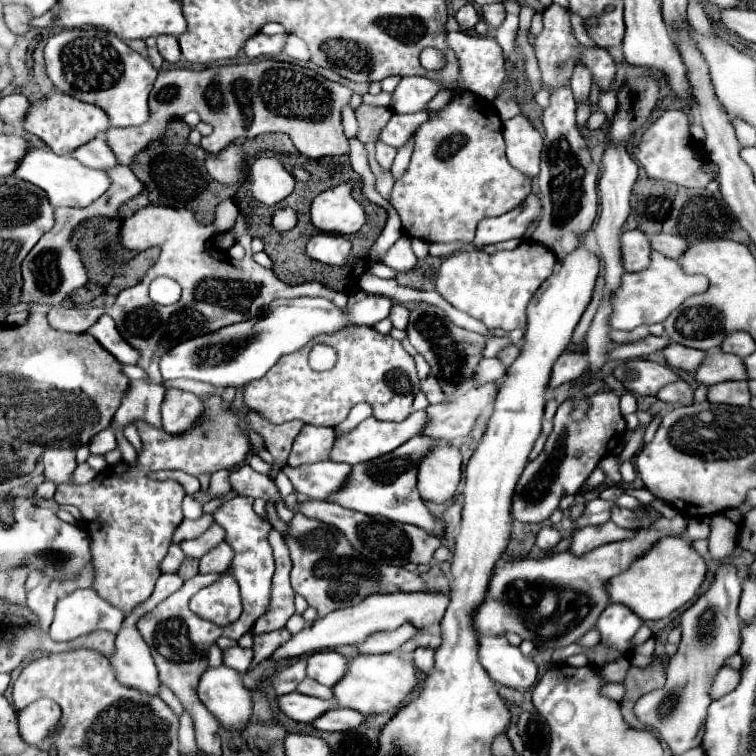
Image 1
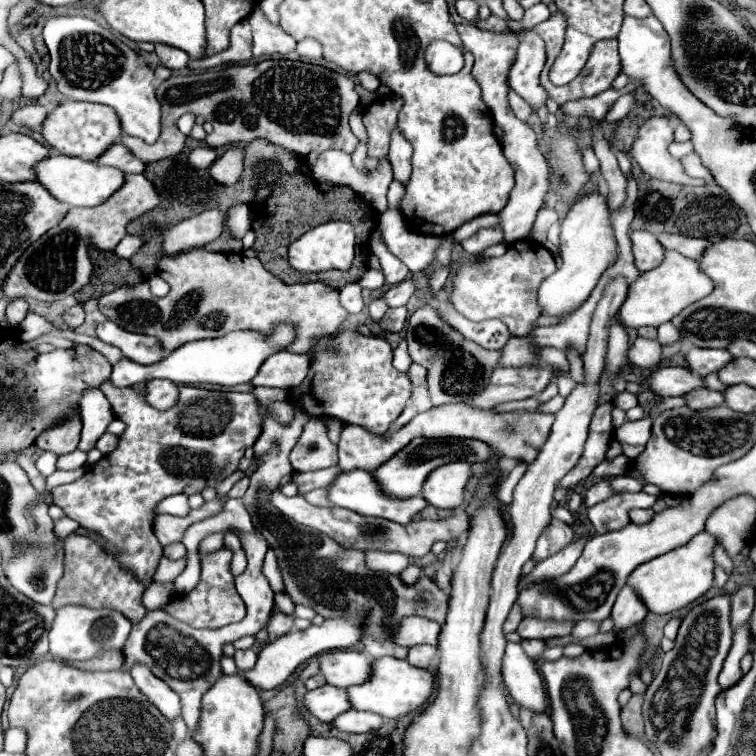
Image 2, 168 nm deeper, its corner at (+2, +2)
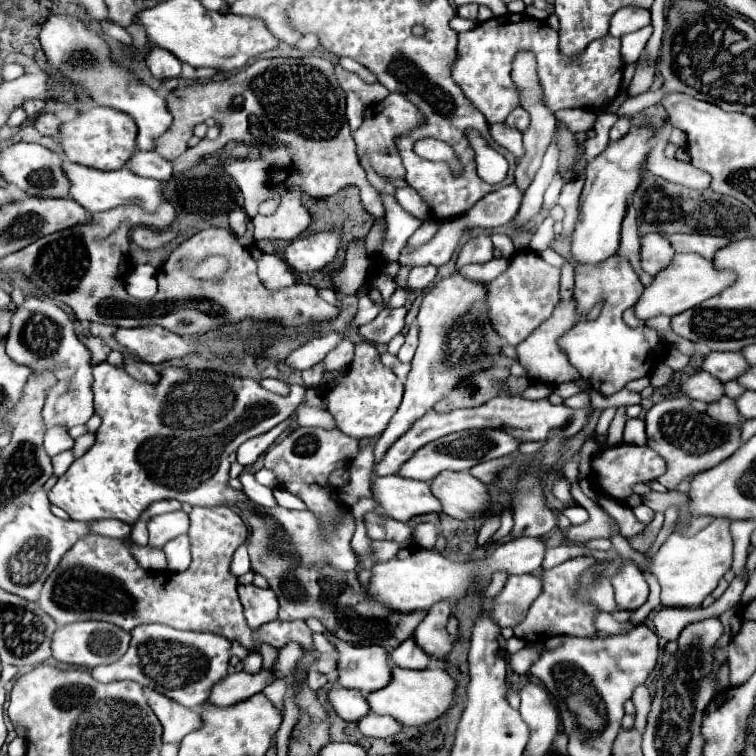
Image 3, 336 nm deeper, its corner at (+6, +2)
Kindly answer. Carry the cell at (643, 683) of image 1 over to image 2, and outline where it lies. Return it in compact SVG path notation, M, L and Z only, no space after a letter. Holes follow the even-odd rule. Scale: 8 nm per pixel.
M632 695L630 701L622 707L622 725L626 733L632 733L636 737L640 737L638 733L644 733L642 701L644 701L644 695Z

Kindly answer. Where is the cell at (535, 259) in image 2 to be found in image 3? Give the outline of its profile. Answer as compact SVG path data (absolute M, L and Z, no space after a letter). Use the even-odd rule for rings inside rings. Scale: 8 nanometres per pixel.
M520 251L512 257L506 273L488 283L488 315L496 331L512 345L522 343L534 329L538 329L560 301L560 269L548 265L534 251Z

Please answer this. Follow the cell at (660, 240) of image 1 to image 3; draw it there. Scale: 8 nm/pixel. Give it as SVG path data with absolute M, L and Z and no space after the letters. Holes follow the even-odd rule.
M670 235L668 241L676 253L698 253L704 259L712 259L718 249L728 245L728 239L716 235Z

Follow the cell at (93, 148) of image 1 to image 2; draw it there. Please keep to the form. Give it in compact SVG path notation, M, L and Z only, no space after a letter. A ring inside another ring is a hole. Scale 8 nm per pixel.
M122 143L110 145L94 163L112 165L112 167L118 167L120 171L124 171L124 173L142 173L144 167L146 167L146 163L136 159Z

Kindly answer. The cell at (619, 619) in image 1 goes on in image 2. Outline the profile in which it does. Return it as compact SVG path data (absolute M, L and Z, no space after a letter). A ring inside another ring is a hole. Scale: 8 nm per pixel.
M626 585L624 591L620 591L614 607L612 607L612 621L614 621L614 629L630 629L634 625L638 625L644 617L646 617L648 609L644 607L644 603L640 603L640 599L636 599L636 593Z

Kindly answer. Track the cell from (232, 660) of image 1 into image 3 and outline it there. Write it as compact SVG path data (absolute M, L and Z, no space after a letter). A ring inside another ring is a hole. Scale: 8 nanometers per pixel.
M250 653L242 663L244 663L244 671L248 673L260 673L262 669L262 657L258 653Z

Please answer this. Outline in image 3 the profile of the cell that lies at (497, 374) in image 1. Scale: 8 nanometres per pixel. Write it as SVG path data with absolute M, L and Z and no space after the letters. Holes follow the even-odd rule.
M570 297L570 299L560 299L560 303L554 307L554 313L548 321L544 321L524 343L520 343L516 347L518 351L518 359L520 359L520 365L528 371L528 377L532 381L540 381L540 383L550 383L550 385L560 385L560 383L566 383L566 381L574 381L574 379L580 379L580 373L576 367L572 367L572 363L568 361L568 355L564 353L564 349L558 347L558 339L568 333L576 323L580 321L588 321L588 319L596 319L598 313L600 313L600 307L602 303L594 305L586 315L580 315L576 311L576 299Z

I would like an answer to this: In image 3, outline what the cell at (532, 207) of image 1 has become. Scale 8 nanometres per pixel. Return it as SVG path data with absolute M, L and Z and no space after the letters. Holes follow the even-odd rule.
M480 233L462 245L456 259L456 269L470 263L486 263L490 259L492 259L492 239L488 233Z

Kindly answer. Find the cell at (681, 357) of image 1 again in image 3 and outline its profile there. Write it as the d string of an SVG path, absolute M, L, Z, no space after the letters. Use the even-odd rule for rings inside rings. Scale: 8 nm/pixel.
M738 351L736 353L710 353L702 365L704 371L708 371L710 375L716 375L718 379L724 379L724 383L738 379L742 373L748 371L748 367L750 363Z

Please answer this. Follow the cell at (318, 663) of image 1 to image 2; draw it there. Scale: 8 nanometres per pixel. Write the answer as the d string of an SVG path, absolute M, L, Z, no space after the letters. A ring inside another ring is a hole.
M328 651L318 657L320 673L328 685L350 687L368 679L370 659L358 651Z

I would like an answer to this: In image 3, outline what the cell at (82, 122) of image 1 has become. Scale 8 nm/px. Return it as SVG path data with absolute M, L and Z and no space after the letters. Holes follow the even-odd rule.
M92 107L80 113L74 121L62 125L62 149L72 163L86 165L100 171L116 171L126 167L128 159L136 151L138 127L134 119L122 111L110 107Z

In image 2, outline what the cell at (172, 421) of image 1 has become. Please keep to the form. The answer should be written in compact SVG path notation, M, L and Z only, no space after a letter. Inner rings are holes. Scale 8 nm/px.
M152 379L146 383L146 401L158 411L168 411L178 403L178 385L164 379Z

